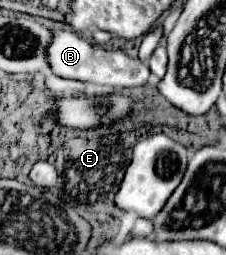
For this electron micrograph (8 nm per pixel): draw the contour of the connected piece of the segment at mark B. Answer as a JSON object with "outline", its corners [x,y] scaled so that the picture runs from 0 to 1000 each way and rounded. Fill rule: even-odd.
{"outline":[[[239,118],[230,165],[212,173],[212,196],[204,196],[204,227],[248,298],[363,314],[398,329],[584,345],[584,337],[637,337],[664,306],[655,251],[619,243],[611,227],[575,227],[540,196],[460,196],[451,180],[416,180],[310,118]]]}

